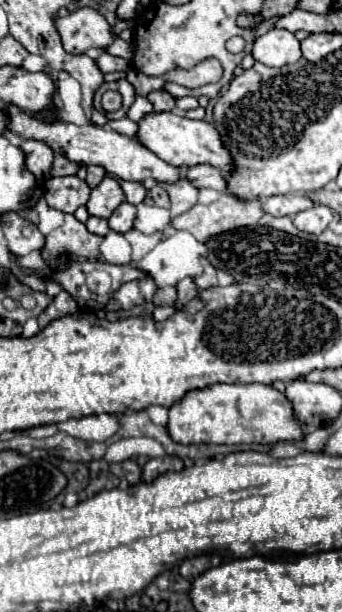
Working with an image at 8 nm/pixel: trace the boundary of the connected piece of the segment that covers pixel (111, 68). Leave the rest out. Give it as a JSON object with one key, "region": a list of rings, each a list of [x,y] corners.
{"region":[[[102,52],[96,62],[98,62],[98,66],[100,66],[100,70],[102,70],[104,74],[106,74],[106,72],[116,72],[116,70],[124,70],[124,72],[130,70],[130,64],[128,64],[126,60],[114,58],[114,56],[106,54],[106,52]]]}

